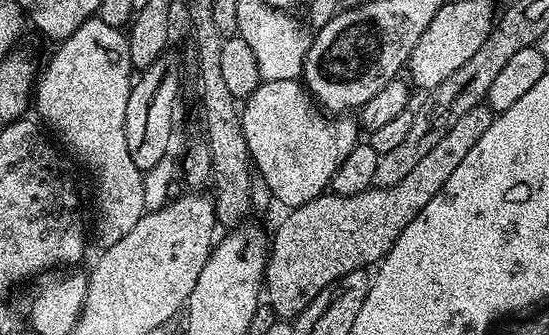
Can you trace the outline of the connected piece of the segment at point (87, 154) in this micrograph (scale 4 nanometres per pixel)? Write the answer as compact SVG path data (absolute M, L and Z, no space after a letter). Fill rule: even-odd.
M94 16L75 28L75 32L71 32L71 36L58 46L61 47L50 56L49 63L43 66L35 82L36 117L50 131L53 129L93 173L93 194L97 197L97 242L98 247L104 248L123 240L123 236L127 236L127 232L131 232L131 228L135 228L147 213L144 204L145 175L131 164L131 155L127 153L127 96L131 96L135 81L129 39L124 29L103 24L101 18Z

